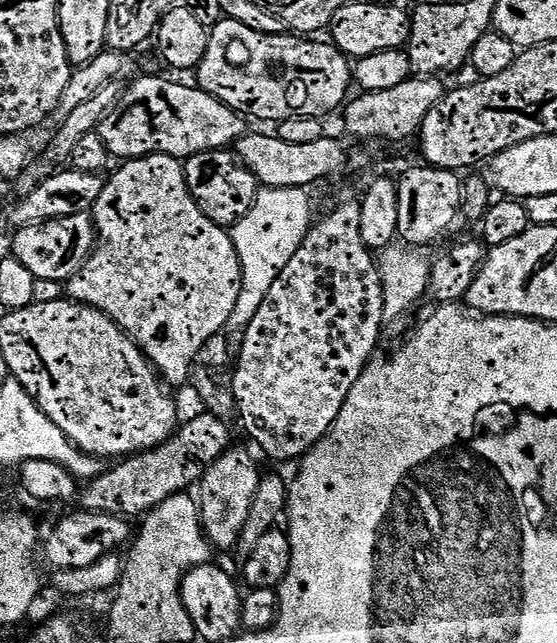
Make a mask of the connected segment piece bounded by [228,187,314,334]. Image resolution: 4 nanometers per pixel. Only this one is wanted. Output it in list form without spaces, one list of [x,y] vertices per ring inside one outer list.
[[[261,187],[254,198],[254,206],[250,206],[238,223],[231,225],[230,235],[242,266],[242,294],[238,294],[238,306],[234,306],[228,323],[228,328],[236,334],[243,333],[254,314],[258,314],[258,306],[262,306],[270,286],[274,286],[278,274],[286,270],[286,262],[294,258],[312,227],[314,215],[308,205],[308,195],[303,188]]]

